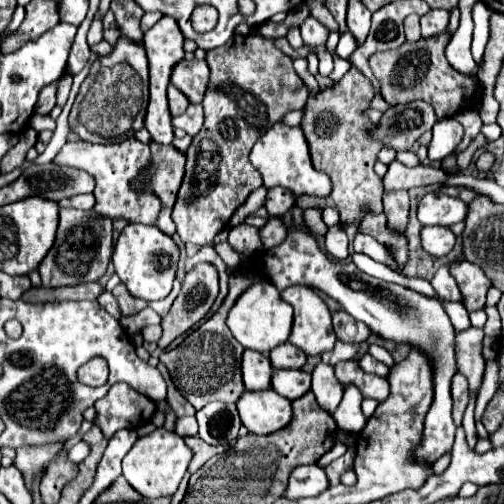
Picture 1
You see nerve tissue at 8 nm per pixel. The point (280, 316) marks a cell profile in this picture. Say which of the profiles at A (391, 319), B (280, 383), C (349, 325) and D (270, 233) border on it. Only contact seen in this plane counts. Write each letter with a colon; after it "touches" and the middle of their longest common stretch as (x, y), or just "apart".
A: touches (274, 286)
B: apart
C: apart
D: apart

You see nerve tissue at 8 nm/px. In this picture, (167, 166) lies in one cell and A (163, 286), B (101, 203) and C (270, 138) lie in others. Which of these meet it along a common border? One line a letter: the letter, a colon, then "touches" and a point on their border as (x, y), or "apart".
A: touches (163, 231)
B: touches (151, 187)
C: apart

